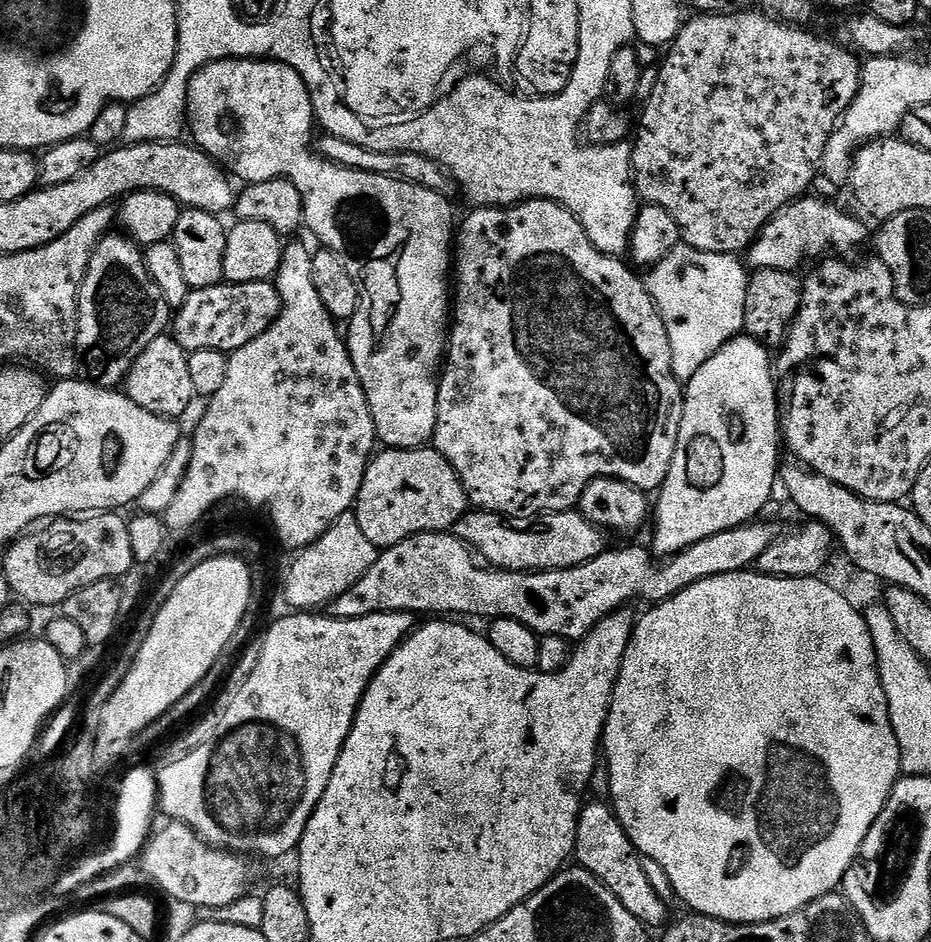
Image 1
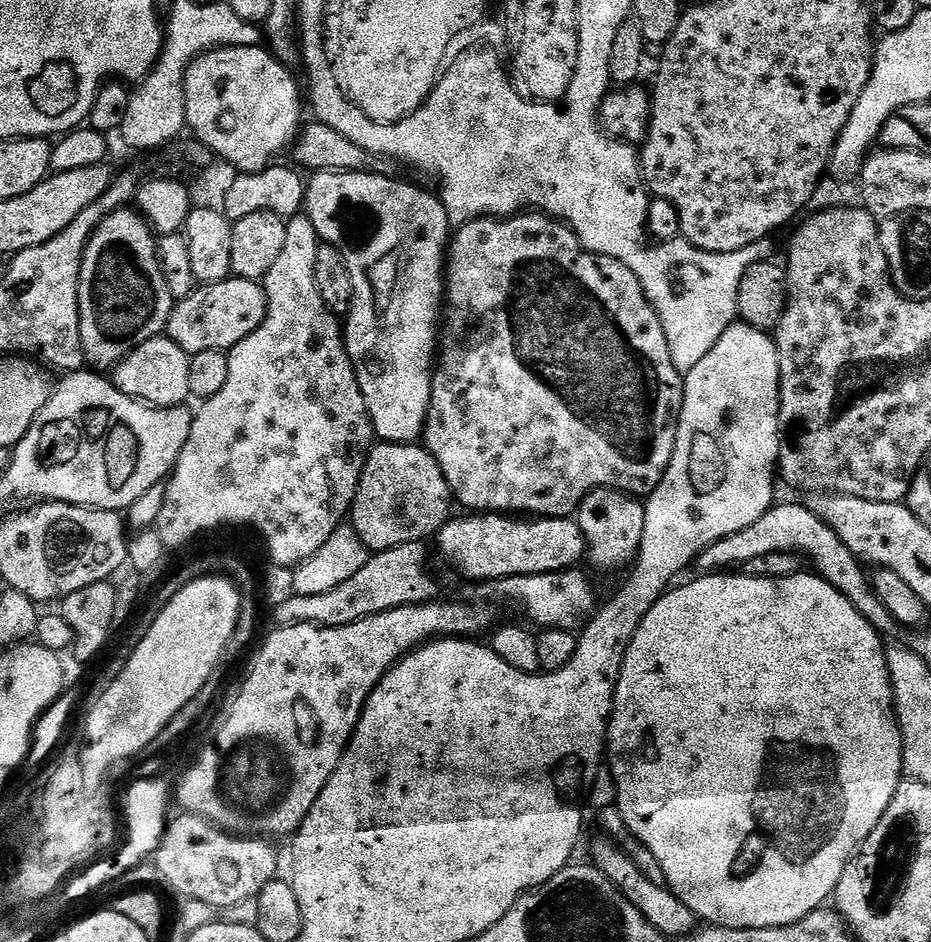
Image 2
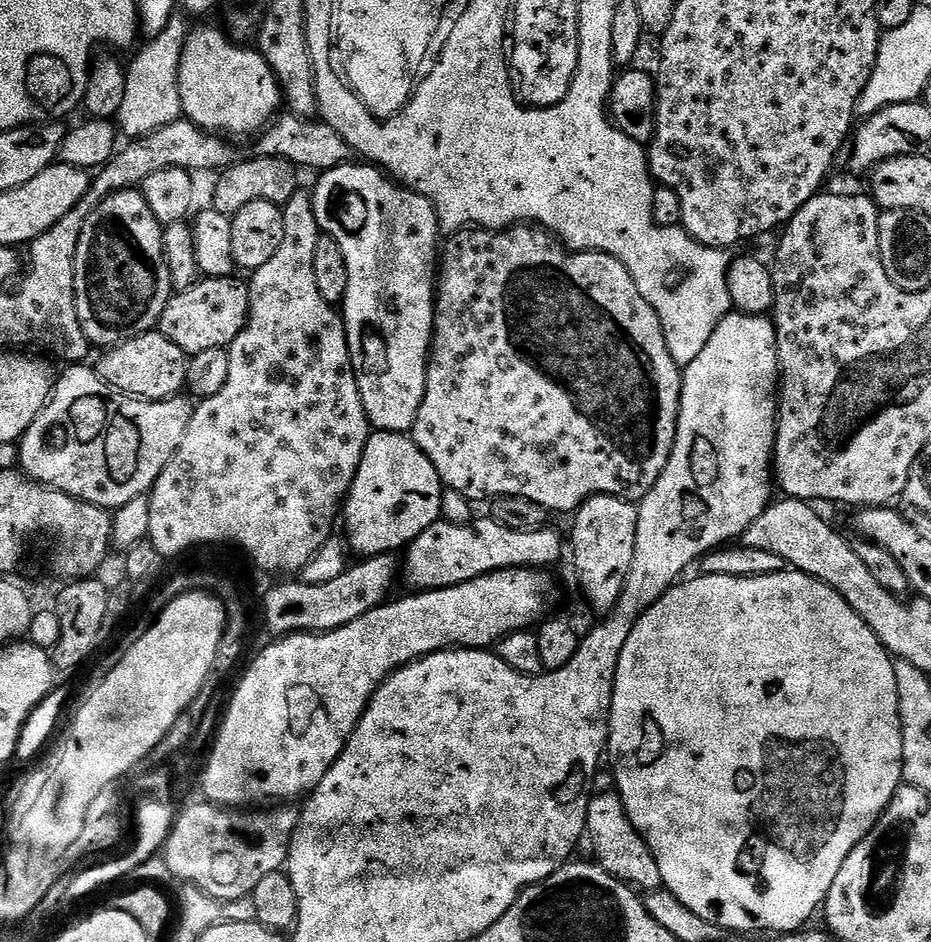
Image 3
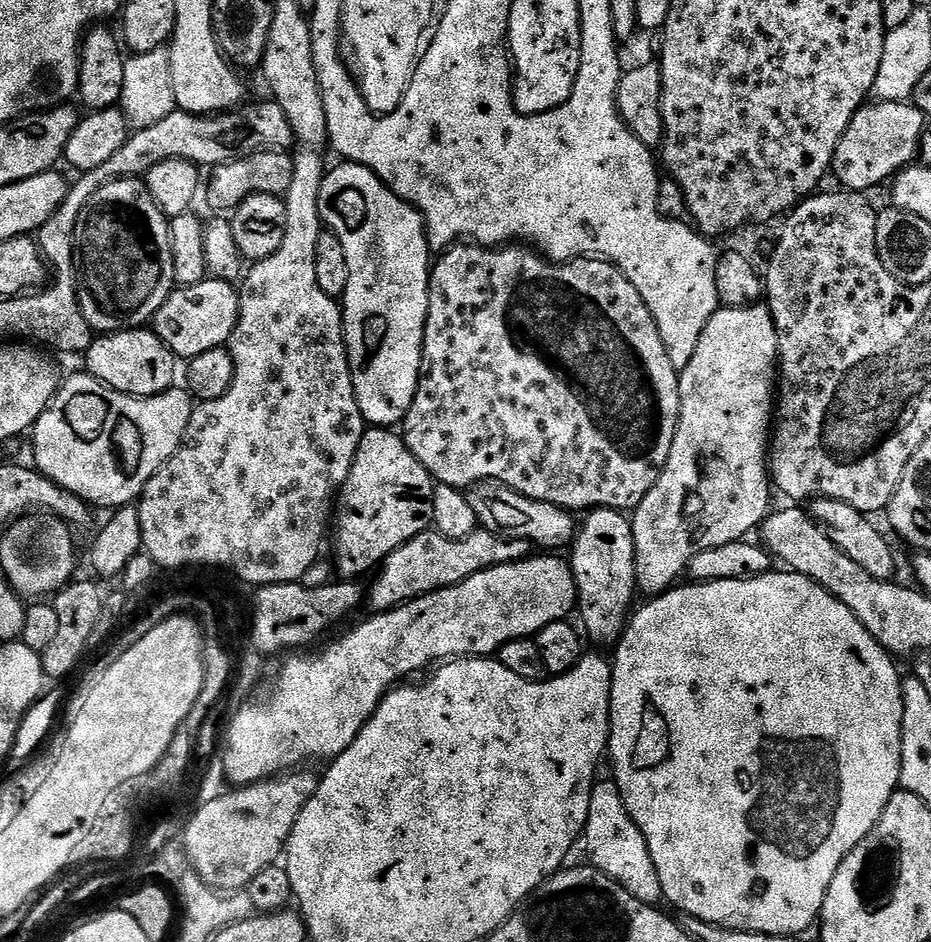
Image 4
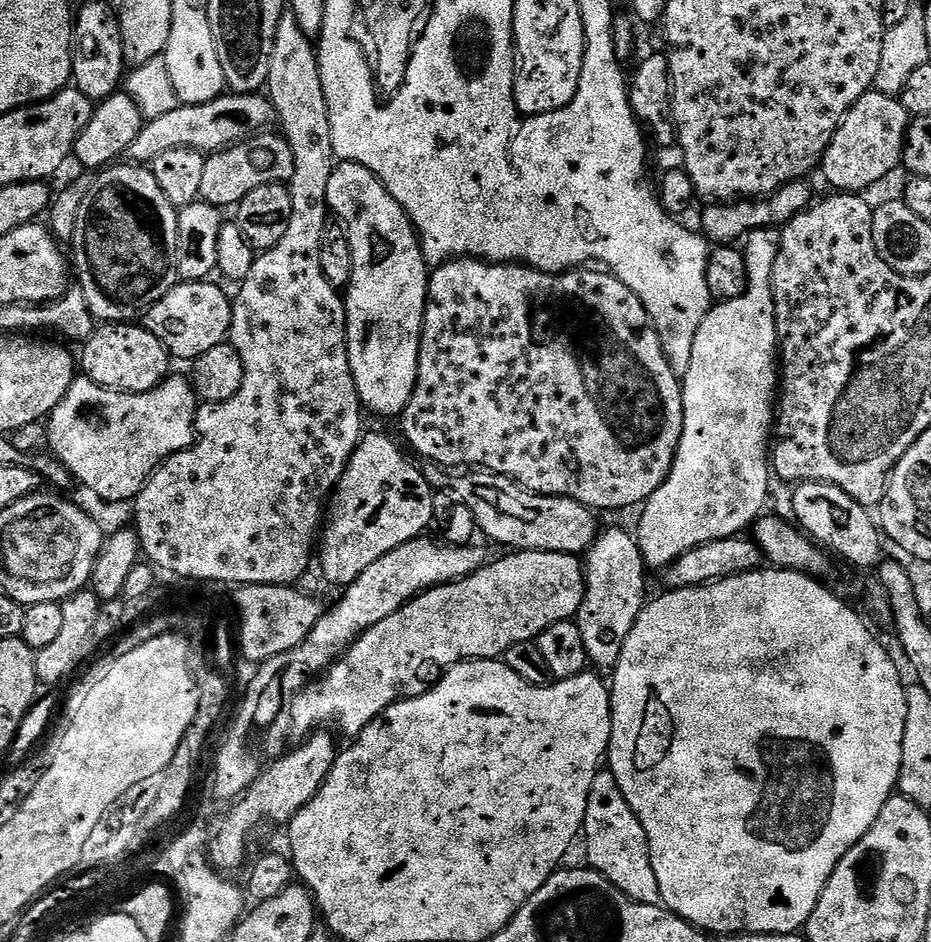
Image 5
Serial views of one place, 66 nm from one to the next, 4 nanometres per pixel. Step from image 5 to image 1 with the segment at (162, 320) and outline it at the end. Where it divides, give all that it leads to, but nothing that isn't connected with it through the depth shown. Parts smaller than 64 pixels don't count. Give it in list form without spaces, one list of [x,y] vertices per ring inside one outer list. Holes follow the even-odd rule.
[[[267,280],[245,284],[225,282],[209,288],[191,289],[184,305],[175,309],[170,332],[187,353],[218,350],[231,354],[246,346],[246,342],[254,342],[258,334],[275,322],[279,313],[280,295],[275,283]]]

